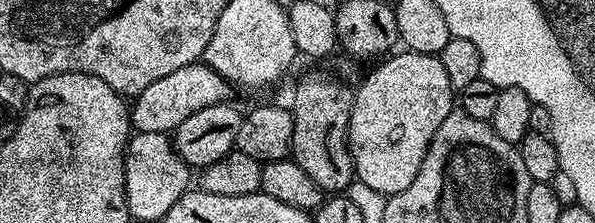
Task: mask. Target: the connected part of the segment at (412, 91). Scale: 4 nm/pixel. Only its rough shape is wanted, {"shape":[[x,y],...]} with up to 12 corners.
{"shape":[[390,53],[356,87],[356,181],[415,180],[455,91],[438,55]]}

